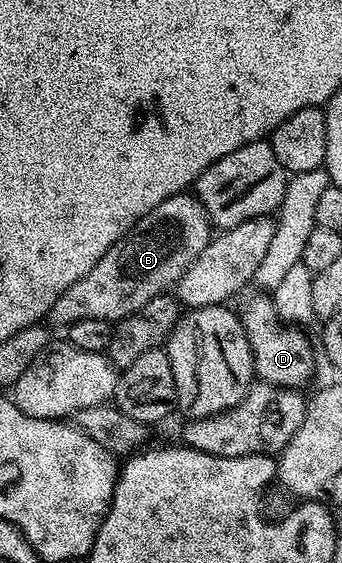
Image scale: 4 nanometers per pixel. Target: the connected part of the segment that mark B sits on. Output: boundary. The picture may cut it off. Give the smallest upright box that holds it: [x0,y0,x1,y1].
[47,194,214,326]

